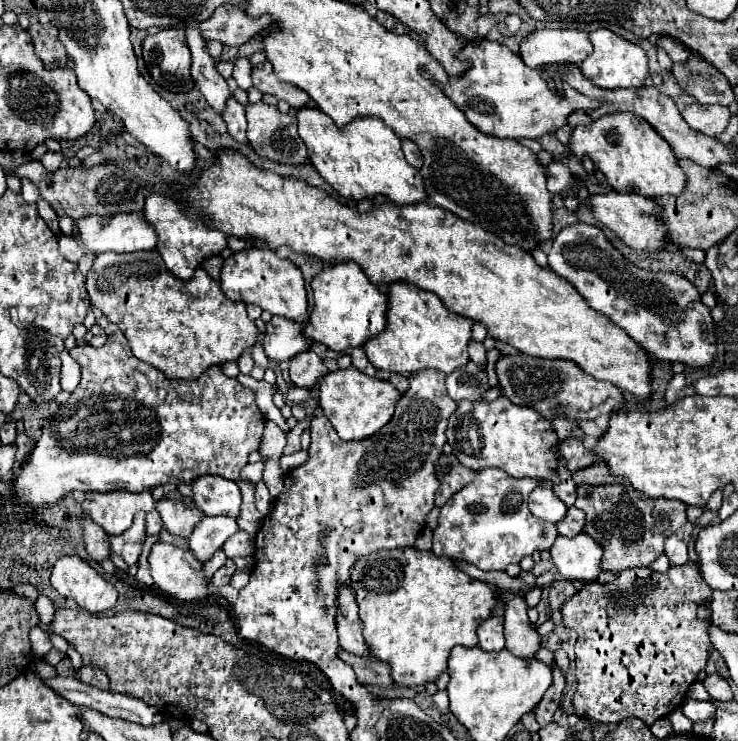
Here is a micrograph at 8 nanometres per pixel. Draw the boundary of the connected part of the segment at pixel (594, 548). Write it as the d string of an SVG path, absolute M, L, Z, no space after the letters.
M579 534L575 538L557 536L551 546L551 560L567 580L595 580L601 572L601 556L601 546L589 538L589 534Z

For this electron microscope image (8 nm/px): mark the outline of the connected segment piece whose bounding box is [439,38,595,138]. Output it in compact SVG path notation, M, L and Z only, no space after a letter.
M487 38L467 42L457 58L469 62L469 70L459 76L449 76L449 82L439 84L439 88L483 134L497 138L539 138L561 128L571 112L595 108L591 98L569 86L565 86L565 98L551 92L547 82L541 78L541 72L525 66L519 54L513 54L505 44Z

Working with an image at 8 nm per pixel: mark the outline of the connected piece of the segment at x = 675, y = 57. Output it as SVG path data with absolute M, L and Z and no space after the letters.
M664 36L657 40L656 45L664 49L673 62L683 64L687 62L690 50L681 42Z

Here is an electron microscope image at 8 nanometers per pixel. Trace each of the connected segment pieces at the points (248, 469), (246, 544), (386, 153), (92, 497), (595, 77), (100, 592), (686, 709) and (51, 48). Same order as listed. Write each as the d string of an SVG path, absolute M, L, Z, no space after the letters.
M261 458L259 462L255 462L255 464L247 464L245 468L243 468L243 472L241 472L241 478L245 478L245 480L249 480L249 482L253 482L253 484L257 484L259 482L259 478L263 476L263 468L265 468L265 458Z
M239 530L231 540L227 540L223 544L223 550L227 554L227 558L247 558L247 556L253 556L255 552L255 538L243 530Z
M317 108L295 110L295 116L297 116L297 126L299 126L299 136L303 138L303 142L307 146L311 164L325 178L325 182L329 182L341 196L361 200L361 198L373 198L377 194L383 194L383 196L389 196L397 206L415 204L415 202L425 200L425 188L423 188L423 180L421 180L419 170L407 164L407 160L401 152L399 136L395 136L393 130L389 126L385 126L383 120L379 120L379 118L355 118L347 126L339 128L327 114L323 114Z
M115 490L115 492L85 492L81 502L83 512L97 522L107 534L123 534L133 516L139 510L155 510L155 500L149 492L133 494L129 490Z
M599 28L589 34L589 40L593 44L593 52L587 56L587 60L581 64L583 74L599 88L643 88L645 78L649 76L649 66L647 66L647 54L641 46L635 42L629 42L617 34L613 34L607 28Z
M61 556L51 572L51 584L63 598L73 598L87 612L105 612L115 606L117 590L79 556Z
M691 698L681 706L681 712L693 722L715 718L715 706L711 702L699 702L699 700L691 700Z
M33 24L29 28L29 34L35 44L35 54L43 60L43 66L47 70L65 68L67 66L67 52L57 40L57 28L51 24Z

